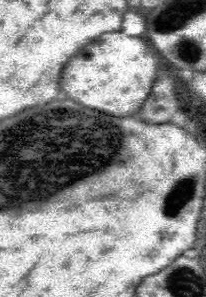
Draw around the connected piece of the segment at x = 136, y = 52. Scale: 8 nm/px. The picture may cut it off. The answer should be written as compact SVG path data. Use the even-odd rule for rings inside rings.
M109 32L87 44L65 64L61 74L61 90L67 98L81 102L83 106L107 112L111 116L129 116L141 108L156 83L159 76L157 60L155 51L149 50L143 39L123 32Z

